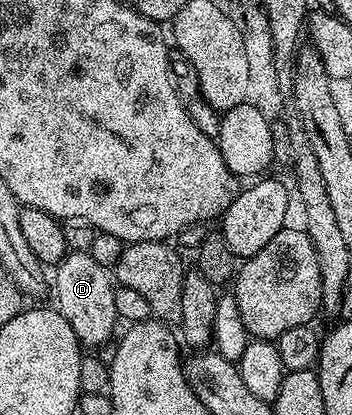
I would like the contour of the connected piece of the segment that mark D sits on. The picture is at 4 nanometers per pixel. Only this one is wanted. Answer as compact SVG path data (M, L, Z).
M71 251L54 268L53 273L57 301L55 308L63 315L63 319L67 319L67 323L71 323L71 331L75 331L82 346L105 345L109 340L112 342L113 328L119 325L119 318L115 311L116 286L110 270L105 265L96 263L89 252Z

